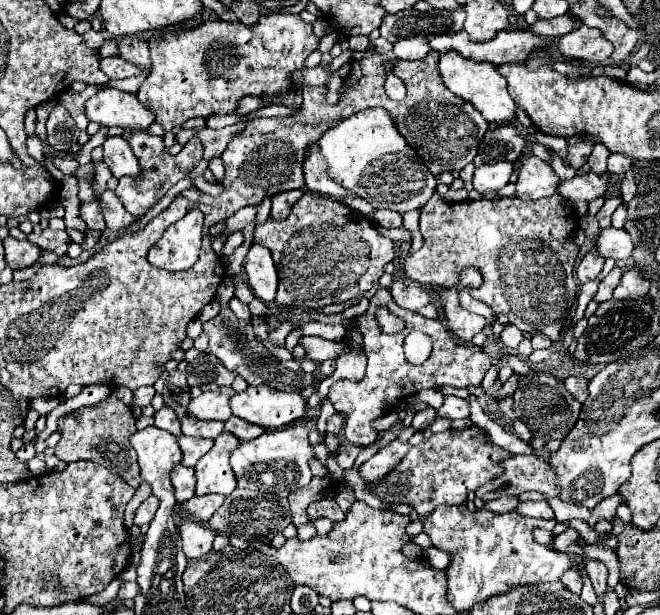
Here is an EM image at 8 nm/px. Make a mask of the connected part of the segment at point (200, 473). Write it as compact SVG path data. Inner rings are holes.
M223 431L215 439L213 449L205 453L195 465L195 475L197 475L195 495L207 495L207 493L231 495L233 493L233 489L237 487L237 479L231 469L229 457L231 457L231 451L237 449L237 445L239 445L239 439L227 431Z

